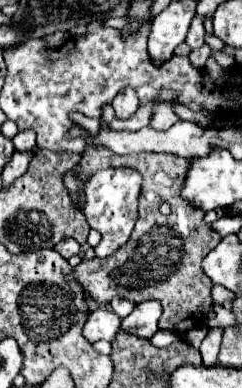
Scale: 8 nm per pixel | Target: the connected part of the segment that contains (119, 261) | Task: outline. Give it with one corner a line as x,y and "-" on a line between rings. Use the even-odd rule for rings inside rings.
87,147
81,155
81,161
63,175
63,183
69,189
77,209
87,177
91,177
95,171
111,167
131,167
141,173
143,183
139,195
139,219
131,239
119,247
119,251
107,259
83,259
77,267
73,267
71,275
99,305
109,305
115,297
125,297
135,305
149,299
161,301
163,320
159,320
159,329
183,335
203,321
213,305
213,283
201,269
201,261
221,241
221,235
215,233
209,223
205,223
205,213
197,207
191,207
191,203
181,197
181,185
189,167
189,159
167,153
139,153
121,157
113,151
107,151
107,147

